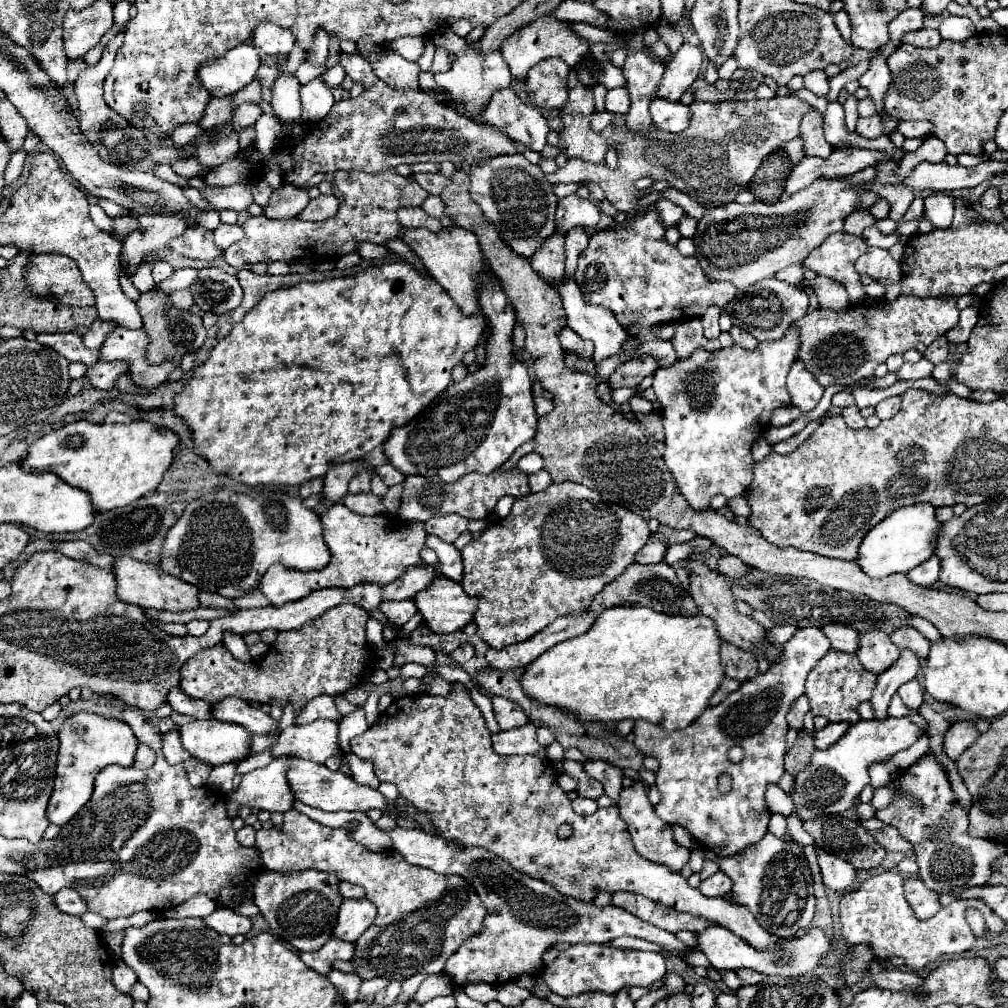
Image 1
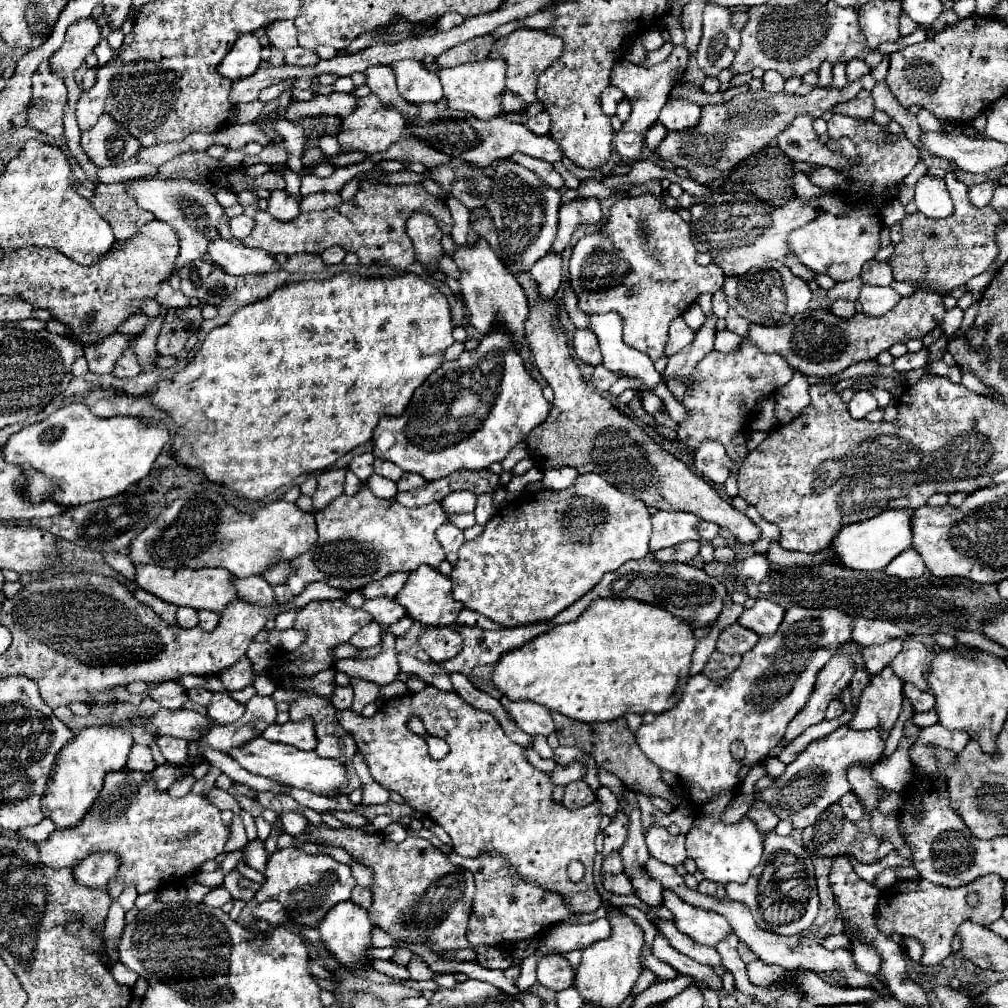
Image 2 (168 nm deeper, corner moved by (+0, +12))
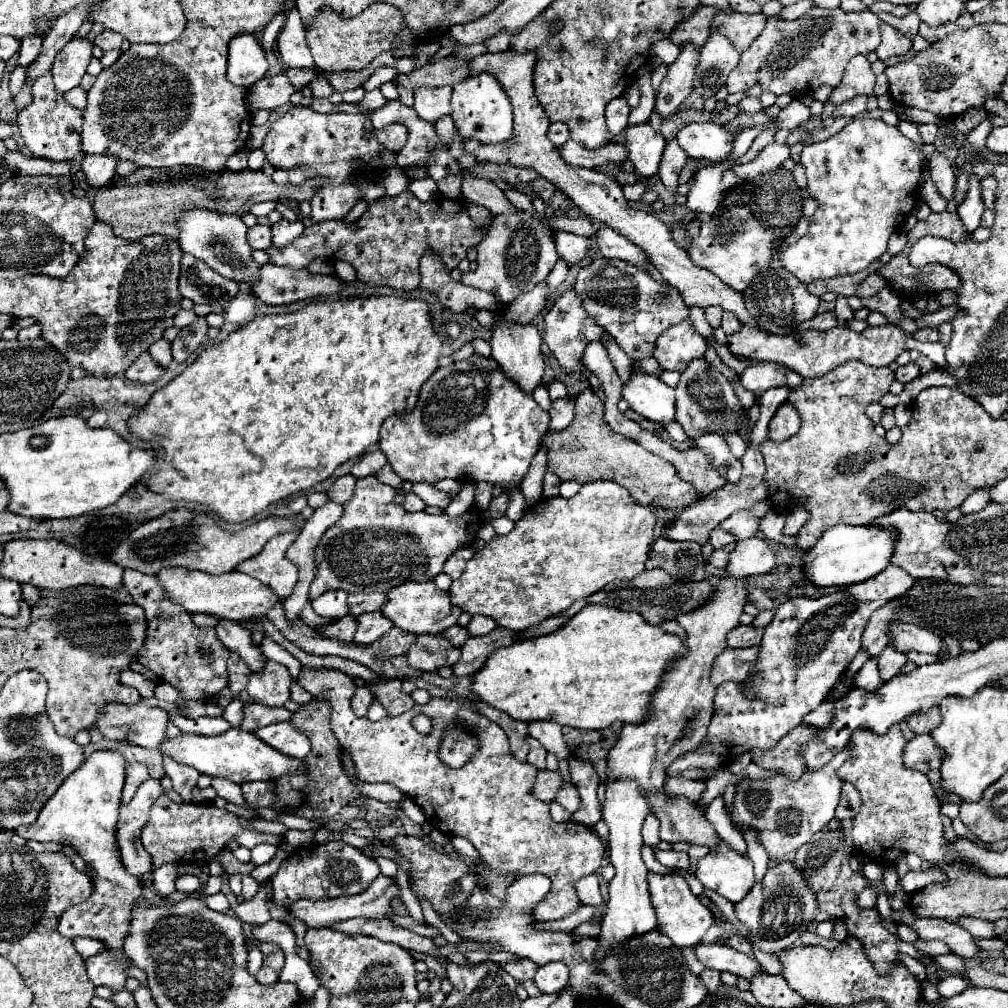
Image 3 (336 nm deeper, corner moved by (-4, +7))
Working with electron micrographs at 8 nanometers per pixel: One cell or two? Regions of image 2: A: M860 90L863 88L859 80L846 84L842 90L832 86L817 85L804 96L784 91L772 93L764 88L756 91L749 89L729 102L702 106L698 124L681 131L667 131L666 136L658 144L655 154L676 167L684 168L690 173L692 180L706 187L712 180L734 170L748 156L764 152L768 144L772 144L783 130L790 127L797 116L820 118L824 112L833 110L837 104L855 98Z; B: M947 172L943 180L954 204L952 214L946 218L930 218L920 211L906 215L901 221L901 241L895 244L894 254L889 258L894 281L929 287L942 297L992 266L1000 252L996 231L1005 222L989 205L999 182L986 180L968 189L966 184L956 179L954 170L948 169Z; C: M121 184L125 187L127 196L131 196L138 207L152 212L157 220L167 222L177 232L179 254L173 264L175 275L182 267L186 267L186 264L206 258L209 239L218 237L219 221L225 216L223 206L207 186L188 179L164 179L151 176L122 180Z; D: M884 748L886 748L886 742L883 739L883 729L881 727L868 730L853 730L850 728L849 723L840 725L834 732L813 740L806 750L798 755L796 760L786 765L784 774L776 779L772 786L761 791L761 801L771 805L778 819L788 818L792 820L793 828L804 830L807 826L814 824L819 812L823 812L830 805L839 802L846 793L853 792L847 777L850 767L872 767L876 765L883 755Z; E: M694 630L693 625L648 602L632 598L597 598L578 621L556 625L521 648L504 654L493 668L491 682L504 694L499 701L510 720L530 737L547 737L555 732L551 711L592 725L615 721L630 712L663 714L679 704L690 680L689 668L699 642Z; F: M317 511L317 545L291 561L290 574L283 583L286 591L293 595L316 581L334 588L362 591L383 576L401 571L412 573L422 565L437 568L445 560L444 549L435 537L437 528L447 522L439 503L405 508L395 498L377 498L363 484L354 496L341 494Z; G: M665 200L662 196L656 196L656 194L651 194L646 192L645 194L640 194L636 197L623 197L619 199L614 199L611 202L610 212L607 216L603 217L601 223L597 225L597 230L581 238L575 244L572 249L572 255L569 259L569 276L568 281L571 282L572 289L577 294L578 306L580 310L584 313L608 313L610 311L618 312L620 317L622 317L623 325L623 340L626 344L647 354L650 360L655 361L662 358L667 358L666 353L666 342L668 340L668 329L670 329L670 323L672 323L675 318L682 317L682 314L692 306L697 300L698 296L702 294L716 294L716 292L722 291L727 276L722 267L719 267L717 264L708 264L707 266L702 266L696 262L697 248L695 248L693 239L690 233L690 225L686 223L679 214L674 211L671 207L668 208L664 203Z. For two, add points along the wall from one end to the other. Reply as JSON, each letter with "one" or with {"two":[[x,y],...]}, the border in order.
{"A":"one","B":{"two":[[969,189],[968,197],[974,205],[988,205]]},"C":"one","D":"one","E":{"two":[[504,695],[512,700],[535,702],[550,711]]},"F":"one","G":"one"}

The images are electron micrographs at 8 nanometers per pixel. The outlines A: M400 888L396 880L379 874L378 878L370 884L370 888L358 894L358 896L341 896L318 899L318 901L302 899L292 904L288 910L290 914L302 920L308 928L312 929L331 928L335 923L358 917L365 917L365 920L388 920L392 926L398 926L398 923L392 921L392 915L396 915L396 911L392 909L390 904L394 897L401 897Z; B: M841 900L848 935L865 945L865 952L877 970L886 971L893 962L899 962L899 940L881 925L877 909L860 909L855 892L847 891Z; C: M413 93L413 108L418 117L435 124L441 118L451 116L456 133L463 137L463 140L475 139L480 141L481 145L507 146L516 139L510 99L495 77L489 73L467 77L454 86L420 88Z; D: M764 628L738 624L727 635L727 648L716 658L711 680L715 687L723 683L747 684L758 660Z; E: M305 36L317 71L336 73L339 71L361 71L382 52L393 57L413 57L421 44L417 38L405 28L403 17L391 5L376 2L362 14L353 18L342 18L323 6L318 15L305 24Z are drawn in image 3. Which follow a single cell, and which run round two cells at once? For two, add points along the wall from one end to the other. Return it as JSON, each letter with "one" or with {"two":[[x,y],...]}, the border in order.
{"A":"one","B":"one","C":{"two":[[452,86],[450,95],[451,115]]},"D":{"two":[[759,646],[743,647],[727,648]]},"E":"one"}

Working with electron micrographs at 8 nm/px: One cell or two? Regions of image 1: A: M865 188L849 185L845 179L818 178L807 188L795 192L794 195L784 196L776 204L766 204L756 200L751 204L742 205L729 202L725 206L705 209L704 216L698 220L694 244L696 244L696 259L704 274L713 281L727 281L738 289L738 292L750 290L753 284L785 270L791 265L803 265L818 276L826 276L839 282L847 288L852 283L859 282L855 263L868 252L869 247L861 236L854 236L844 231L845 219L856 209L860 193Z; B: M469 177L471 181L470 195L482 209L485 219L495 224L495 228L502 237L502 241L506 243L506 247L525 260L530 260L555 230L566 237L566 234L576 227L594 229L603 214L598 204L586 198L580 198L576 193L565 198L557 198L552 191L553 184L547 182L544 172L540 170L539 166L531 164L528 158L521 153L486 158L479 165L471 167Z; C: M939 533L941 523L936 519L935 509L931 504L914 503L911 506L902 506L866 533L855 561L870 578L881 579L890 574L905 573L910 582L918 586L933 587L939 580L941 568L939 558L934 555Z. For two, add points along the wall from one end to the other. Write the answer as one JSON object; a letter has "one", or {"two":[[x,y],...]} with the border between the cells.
{"A":{"two":[[842,232],[835,231],[830,233],[802,261],[803,264]]},"B":{"two":[[559,199],[554,213],[556,229]]},"C":{"two":[[933,555],[917,566],[910,568],[905,573]]}}

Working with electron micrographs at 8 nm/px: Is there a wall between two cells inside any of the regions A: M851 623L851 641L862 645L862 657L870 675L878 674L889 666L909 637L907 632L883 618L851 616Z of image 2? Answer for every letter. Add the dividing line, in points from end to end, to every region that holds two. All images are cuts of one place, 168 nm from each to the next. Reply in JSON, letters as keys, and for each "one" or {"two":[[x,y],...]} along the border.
{"A":{"two":[[904,639],[897,636],[879,644],[870,644],[863,647]]}}

